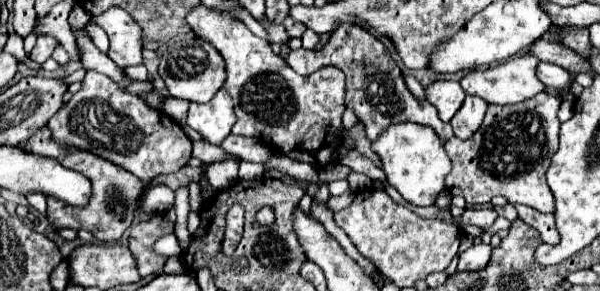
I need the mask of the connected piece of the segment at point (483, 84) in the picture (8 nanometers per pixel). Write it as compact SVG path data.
M533 55L527 57L513 57L497 67L485 69L485 71L471 71L461 79L461 87L467 95L481 97L489 105L515 105L525 99L535 97L537 93L543 91L543 83L539 83L535 69L537 69L539 59Z

